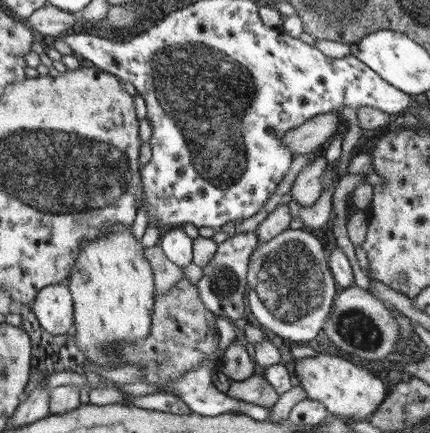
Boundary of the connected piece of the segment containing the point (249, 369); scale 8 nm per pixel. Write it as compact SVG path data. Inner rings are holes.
M232 342L220 360L217 370L226 375L232 381L244 381L251 378L255 374L255 362L247 352L244 345L238 342Z

